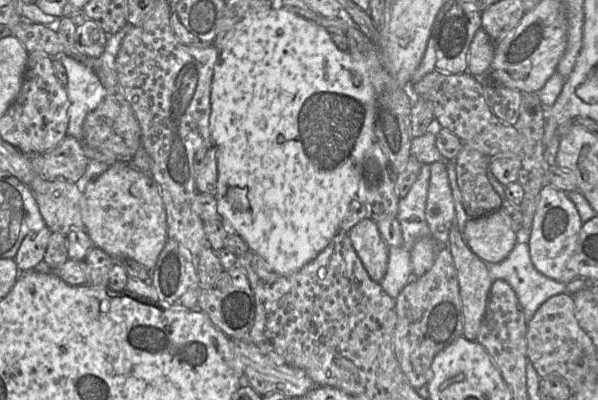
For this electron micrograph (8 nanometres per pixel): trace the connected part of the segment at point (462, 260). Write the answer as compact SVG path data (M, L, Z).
M456 217L449 233L447 247L453 257L458 276L464 317L463 336L470 341L476 341L494 281L489 275L486 262L469 248L460 234Z

